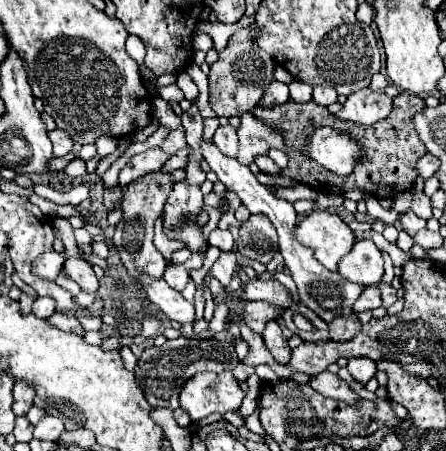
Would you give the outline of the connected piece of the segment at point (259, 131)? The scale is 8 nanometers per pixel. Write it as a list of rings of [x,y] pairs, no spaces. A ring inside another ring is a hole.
[[[242,114],[242,124],[238,128],[238,138],[240,138],[240,150],[238,150],[238,162],[242,164],[252,164],[254,156],[258,154],[268,154],[268,150],[278,148],[282,152],[288,152],[284,146],[284,138],[278,130],[268,128],[264,122],[254,118],[252,114]]]

